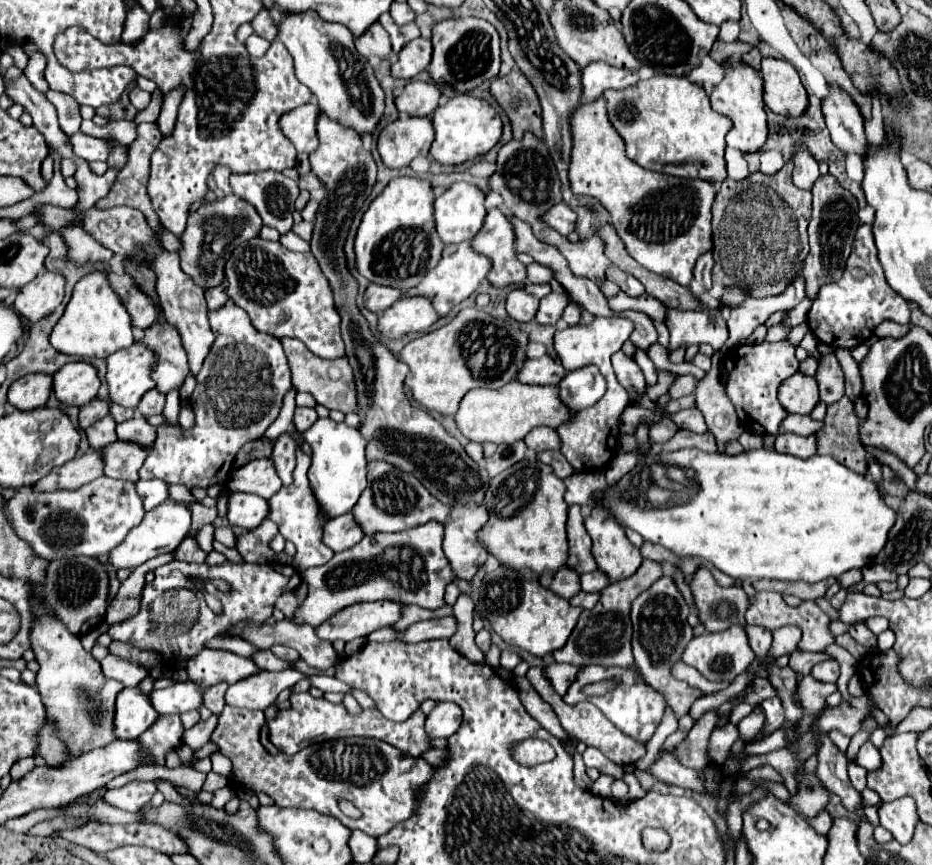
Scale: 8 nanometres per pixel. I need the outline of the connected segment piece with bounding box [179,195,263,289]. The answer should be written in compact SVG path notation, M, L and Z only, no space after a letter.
M227 195L225 199L201 205L195 213L189 215L187 229L181 235L181 269L191 275L195 283L199 283L203 289L219 285L223 281L223 263L227 261L227 255L231 255L235 245L239 245L241 241L259 235L261 225L261 217L255 207L235 195Z

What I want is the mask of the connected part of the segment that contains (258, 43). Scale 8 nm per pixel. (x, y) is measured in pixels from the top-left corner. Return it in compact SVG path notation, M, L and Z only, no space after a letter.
M251 35L247 41L245 41L245 47L247 47L247 51L253 55L253 57L261 57L261 55L265 55L265 51L269 49L269 41L265 41L265 39L261 39L259 35Z

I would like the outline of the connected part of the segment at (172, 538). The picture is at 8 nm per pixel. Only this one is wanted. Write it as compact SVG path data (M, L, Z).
M165 501L161 503L159 507L155 507L153 511L145 513L143 521L133 527L129 531L129 535L125 537L125 541L115 547L111 553L109 553L109 565L113 565L115 569L135 569L139 567L141 563L161 555L161 553L169 553L169 551L175 551L179 547L179 543L187 537L187 531L191 527L191 513L185 505L181 503L175 503L175 501Z

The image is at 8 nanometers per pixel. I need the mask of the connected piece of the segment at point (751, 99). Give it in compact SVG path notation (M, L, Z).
M725 59L723 81L719 81L713 87L709 99L711 99L711 107L717 113L723 113L733 121L733 127L727 133L729 147L735 147L743 153L759 151L763 147L767 139L767 117L765 117L765 105L763 105L763 79L759 71L755 71L751 65L743 63L741 59Z

